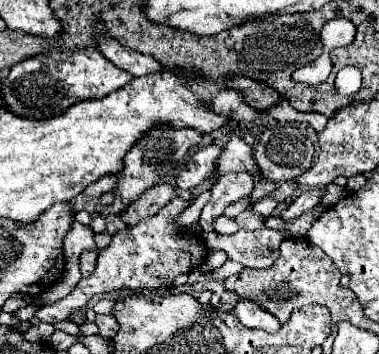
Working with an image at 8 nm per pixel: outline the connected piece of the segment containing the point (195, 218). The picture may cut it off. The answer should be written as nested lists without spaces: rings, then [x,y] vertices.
[[[206,190],[202,192],[200,197],[198,197],[198,201],[195,201],[193,205],[186,208],[184,212],[177,217],[175,223],[181,227],[190,227],[198,224],[202,209],[209,201],[209,198],[210,191]]]

